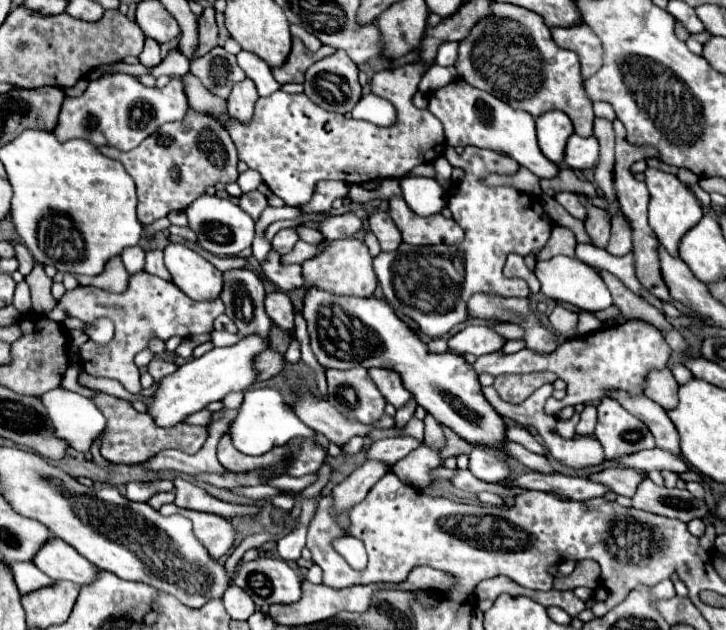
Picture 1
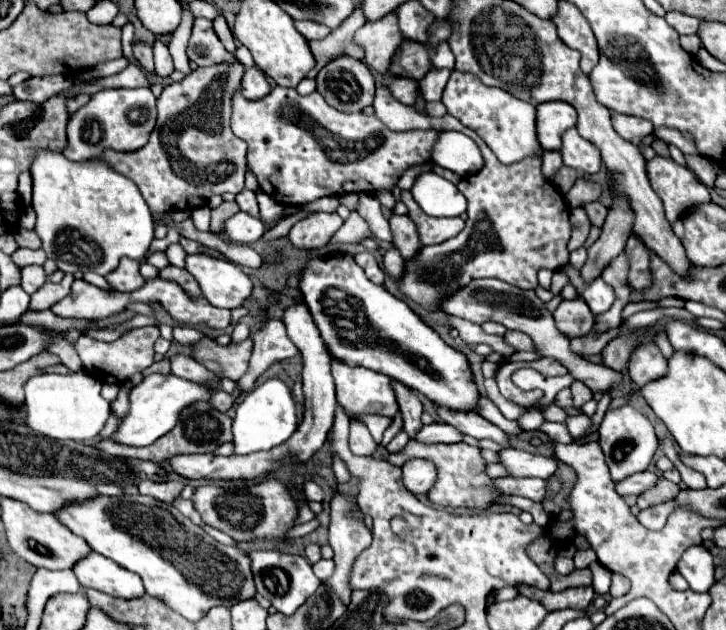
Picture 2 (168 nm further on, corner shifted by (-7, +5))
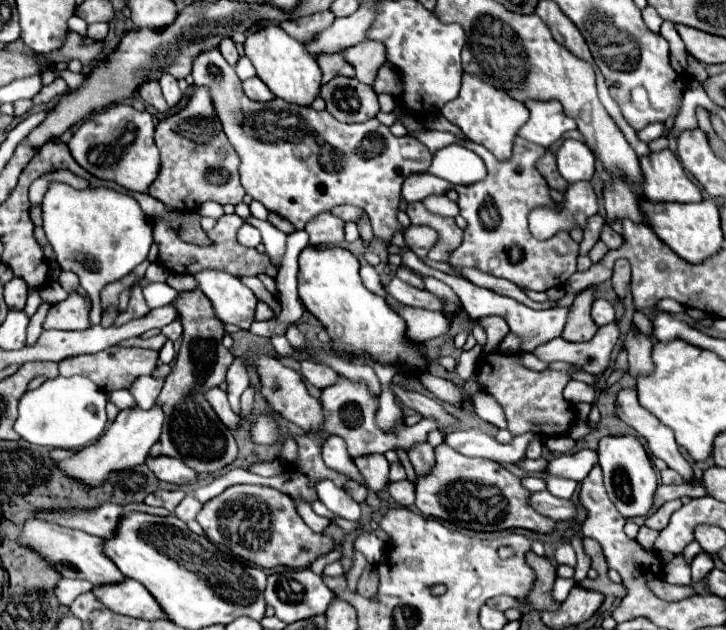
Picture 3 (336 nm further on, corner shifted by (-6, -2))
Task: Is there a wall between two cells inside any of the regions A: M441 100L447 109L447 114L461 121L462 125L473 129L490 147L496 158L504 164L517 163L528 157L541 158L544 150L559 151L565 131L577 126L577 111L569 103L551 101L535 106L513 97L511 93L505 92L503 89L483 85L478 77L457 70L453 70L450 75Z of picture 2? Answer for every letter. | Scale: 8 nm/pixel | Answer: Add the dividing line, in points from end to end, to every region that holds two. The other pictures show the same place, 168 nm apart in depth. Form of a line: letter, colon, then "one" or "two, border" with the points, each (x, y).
A: two, border (536, 106), (535, 132), (537, 141), (544, 149)

